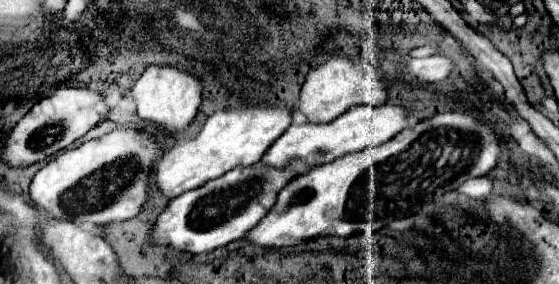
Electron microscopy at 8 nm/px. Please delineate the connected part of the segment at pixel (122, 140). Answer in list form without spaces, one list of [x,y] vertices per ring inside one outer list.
[[[119,129],[59,153],[37,171],[29,185],[31,201],[55,219],[107,225],[135,217],[147,199],[147,175],[157,159],[157,143],[145,133]]]

